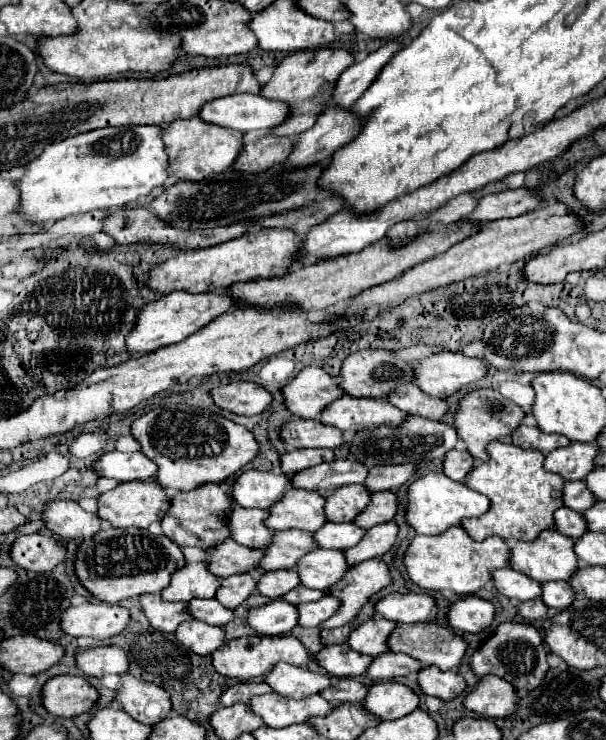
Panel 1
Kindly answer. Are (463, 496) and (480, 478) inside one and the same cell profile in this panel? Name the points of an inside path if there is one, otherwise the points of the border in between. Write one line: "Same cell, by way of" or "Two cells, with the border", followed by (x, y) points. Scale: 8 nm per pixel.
Two cells, with the border (462, 526), (462, 522), (465, 519), (479, 518), (481, 515), (485, 515), (491, 508), (490, 499), (486, 495), (467, 487), (464, 482)

